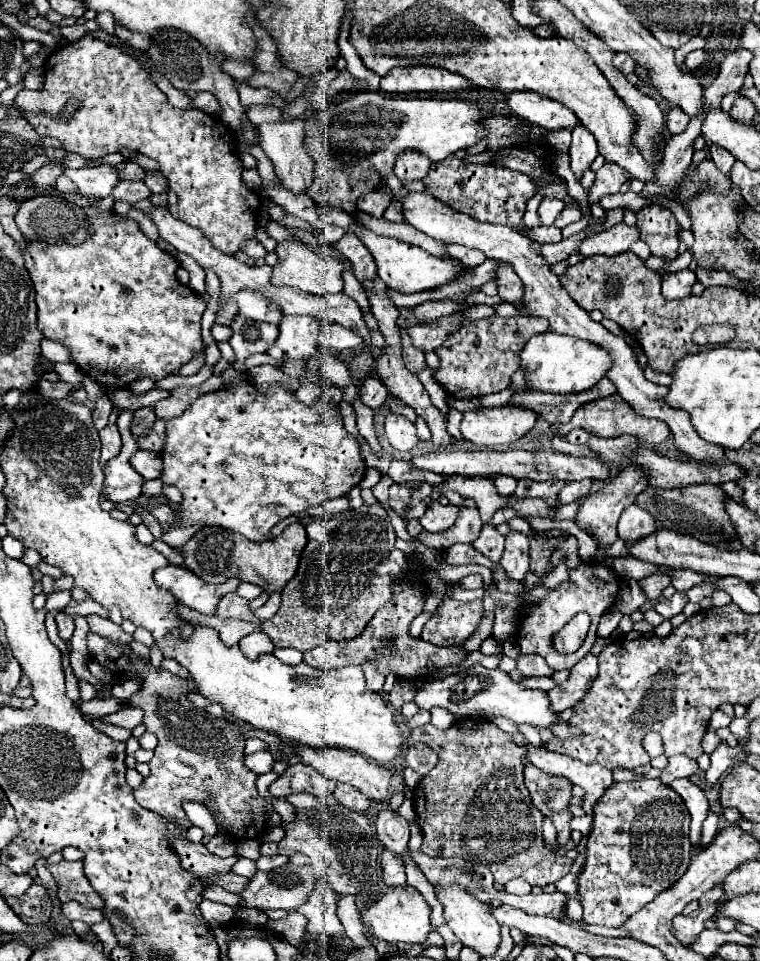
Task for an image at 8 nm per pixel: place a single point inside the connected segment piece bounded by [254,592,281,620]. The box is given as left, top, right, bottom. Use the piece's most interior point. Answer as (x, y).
(270, 608)

